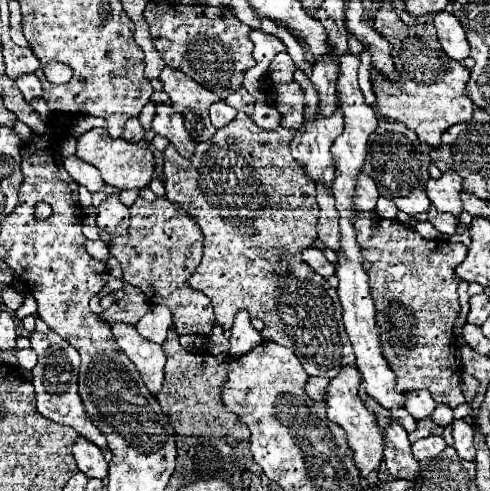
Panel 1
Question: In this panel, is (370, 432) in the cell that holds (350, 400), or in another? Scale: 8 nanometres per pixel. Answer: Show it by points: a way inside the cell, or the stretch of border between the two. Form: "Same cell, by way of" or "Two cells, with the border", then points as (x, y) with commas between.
Same cell, by way of (363, 416)

